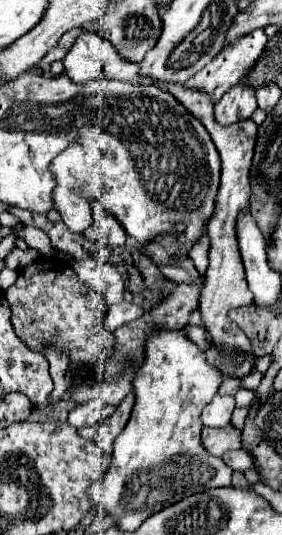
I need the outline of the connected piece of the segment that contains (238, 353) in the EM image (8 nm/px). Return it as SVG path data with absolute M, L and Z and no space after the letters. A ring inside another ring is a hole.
M180 84L168 86L168 92L186 106L198 118L206 130L210 132L210 138L222 158L222 182L220 182L220 192L216 198L216 214L212 222L208 224L208 236L212 242L210 248L210 268L206 272L206 284L202 288L202 298L200 298L200 312L206 322L206 330L212 336L212 348L206 350L206 358L212 366L216 366L224 376L230 378L244 378L246 374L254 372L254 356L250 350L250 342L242 334L242 330L226 316L230 308L234 306L246 306L252 304L254 295L249 290L236 242L236 216L240 210L248 210L248 198L250 198L250 164L254 156L254 144L258 136L258 126L252 120L238 122L234 126L218 126L214 122L214 104L206 94L198 94L198 90L188 90Z

